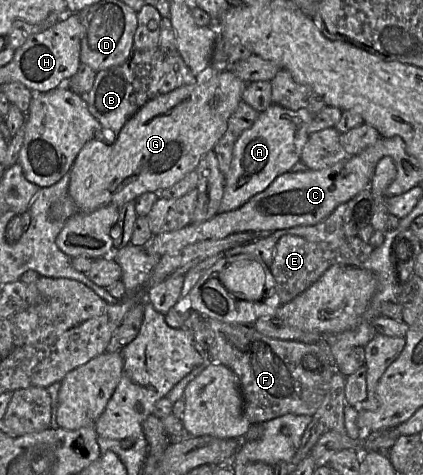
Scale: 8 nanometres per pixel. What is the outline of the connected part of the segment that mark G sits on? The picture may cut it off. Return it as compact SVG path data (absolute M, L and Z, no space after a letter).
M230 70L205 74L202 82L147 101L127 120L113 144L89 140L70 169L68 194L78 212L92 212L108 204L121 207L145 192L160 192L196 170L201 158L226 132L228 119L243 101L246 85Z

